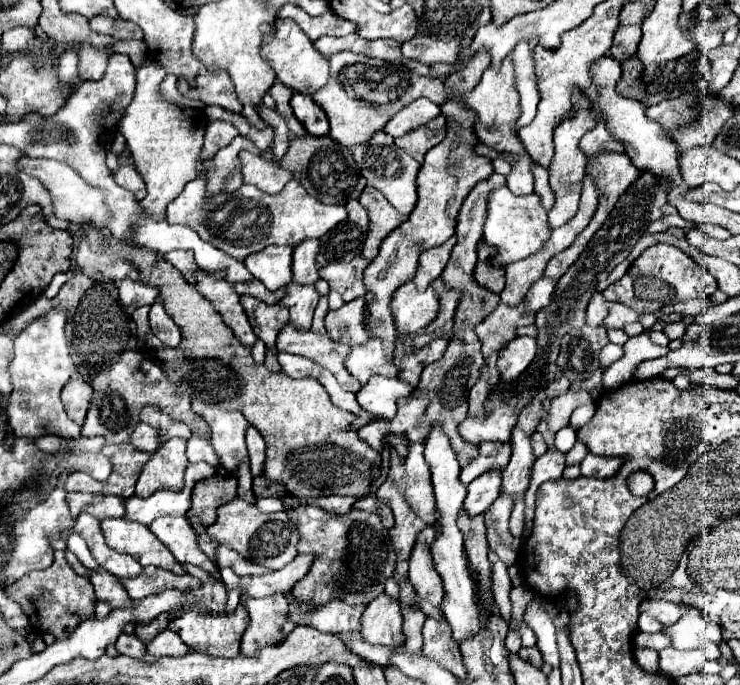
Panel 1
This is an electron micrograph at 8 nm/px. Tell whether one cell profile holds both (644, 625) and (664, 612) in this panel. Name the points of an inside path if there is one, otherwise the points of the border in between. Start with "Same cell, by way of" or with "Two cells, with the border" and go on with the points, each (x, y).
Two cells, with the border (640, 612), (644, 612), (645, 614), (654, 617), (654, 619), (657, 619), (660, 623), (662, 623), (664, 629)

